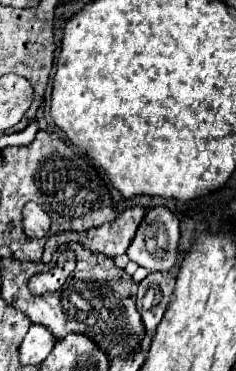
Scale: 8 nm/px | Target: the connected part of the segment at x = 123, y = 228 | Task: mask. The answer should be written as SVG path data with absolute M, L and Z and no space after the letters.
M134 206L134 208L124 210L114 222L102 224L100 228L92 228L88 232L82 232L76 236L72 232L64 232L62 234L64 244L76 240L82 246L86 246L90 252L100 252L108 258L114 258L128 250L140 222L144 220L144 212L146 212L146 208Z

